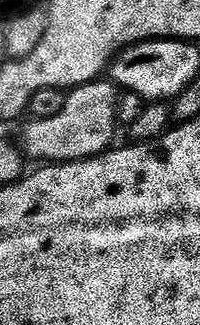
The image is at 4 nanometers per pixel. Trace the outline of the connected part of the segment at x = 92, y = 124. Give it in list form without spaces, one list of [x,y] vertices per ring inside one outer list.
[[[99,77],[90,83],[73,88],[67,94],[64,101],[64,109],[60,109],[60,113],[54,114],[53,117],[44,117],[43,119],[31,118],[29,120],[30,124],[23,129],[22,143],[20,142],[25,158],[27,160],[42,159],[38,161],[49,165],[52,163],[71,163],[72,161],[91,159],[97,155],[102,155],[115,142],[115,140],[113,141],[114,130],[119,130],[120,127],[118,122],[119,98],[119,88],[106,77]]]

